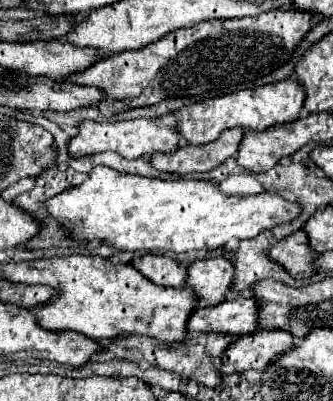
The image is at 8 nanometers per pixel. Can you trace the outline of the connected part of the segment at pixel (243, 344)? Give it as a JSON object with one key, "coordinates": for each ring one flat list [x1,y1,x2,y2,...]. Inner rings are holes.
{"coordinates":[[256,330,254,334,236,338,228,350,226,358,238,372,258,370,264,372,276,356,290,352,294,346,294,336,284,330]]}

